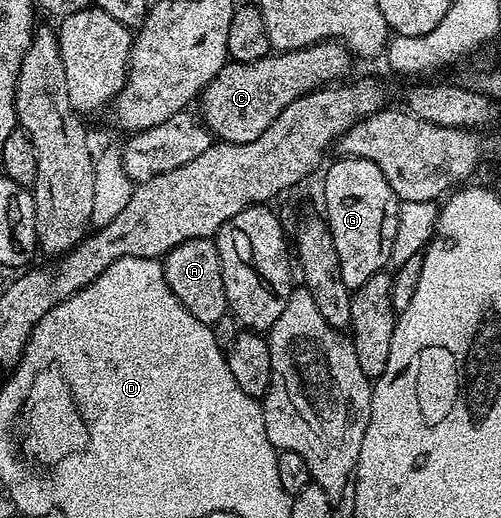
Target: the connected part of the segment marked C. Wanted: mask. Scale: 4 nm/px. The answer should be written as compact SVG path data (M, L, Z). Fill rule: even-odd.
M334 41L315 42L305 50L276 52L253 62L229 60L198 99L198 106L204 109L202 121L219 141L250 144L250 140L258 140L282 116L286 104L312 90L347 79L352 62L354 58L348 47Z

